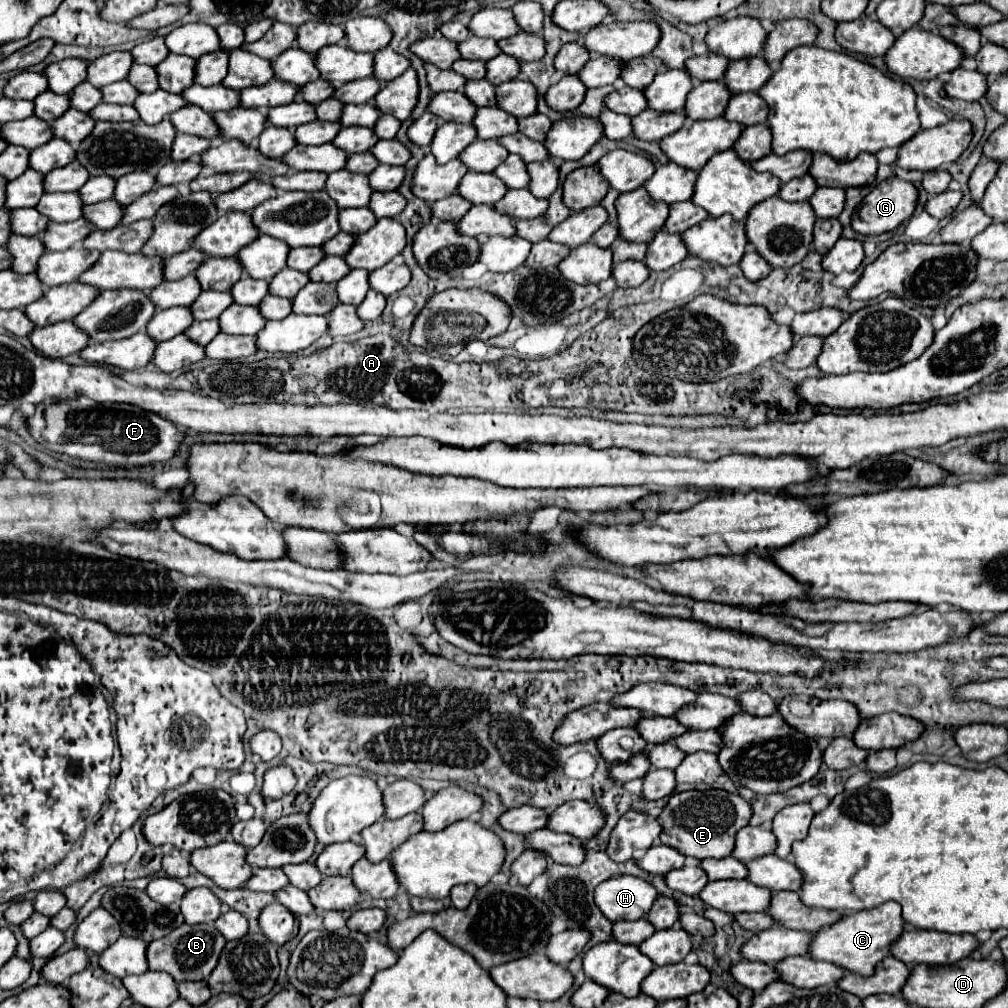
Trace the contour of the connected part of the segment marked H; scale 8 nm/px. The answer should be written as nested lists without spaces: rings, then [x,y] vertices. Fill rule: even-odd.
[[[612,877],[602,881],[594,891],[594,903],[608,921],[642,919],[650,911],[656,889],[640,877]]]

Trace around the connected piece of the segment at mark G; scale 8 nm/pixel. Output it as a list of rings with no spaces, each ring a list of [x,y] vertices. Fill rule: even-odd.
[[[886,179],[882,183],[878,183],[860,203],[860,207],[852,213],[850,221],[852,221],[852,229],[862,233],[862,235],[882,235],[888,233],[892,229],[896,229],[900,223],[904,223],[906,219],[910,219],[910,215],[914,213],[916,207],[916,199],[918,199],[918,191],[912,183],[902,181],[902,179]]]

